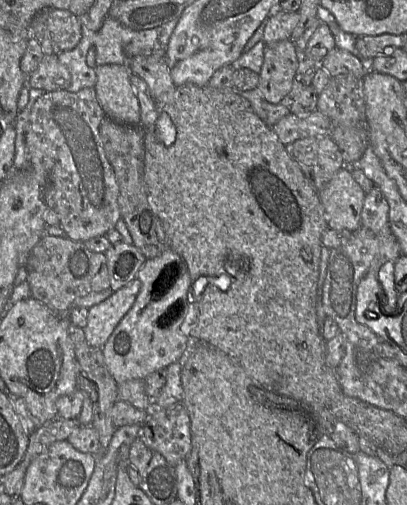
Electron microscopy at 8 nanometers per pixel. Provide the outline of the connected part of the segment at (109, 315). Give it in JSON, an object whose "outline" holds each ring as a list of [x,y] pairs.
{"outline":[[[136,279],[88,309],[87,325],[83,328],[87,342],[101,349],[118,323],[133,306],[141,289]]]}

